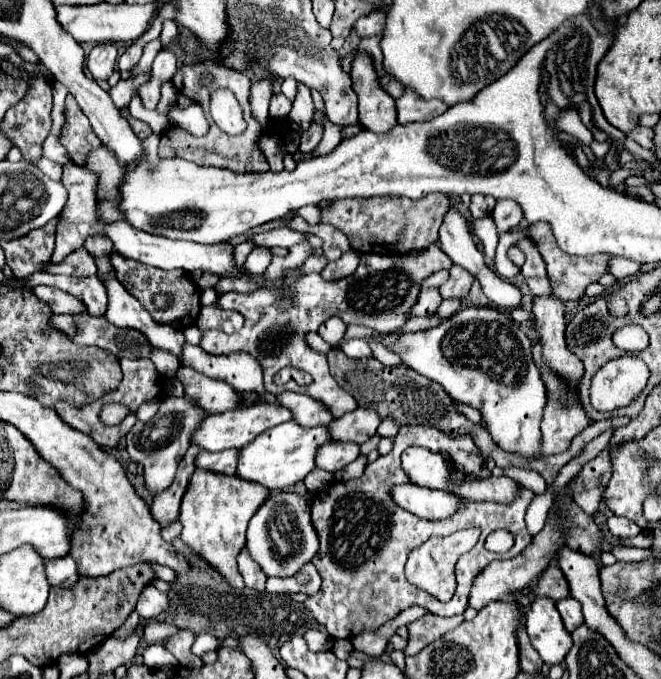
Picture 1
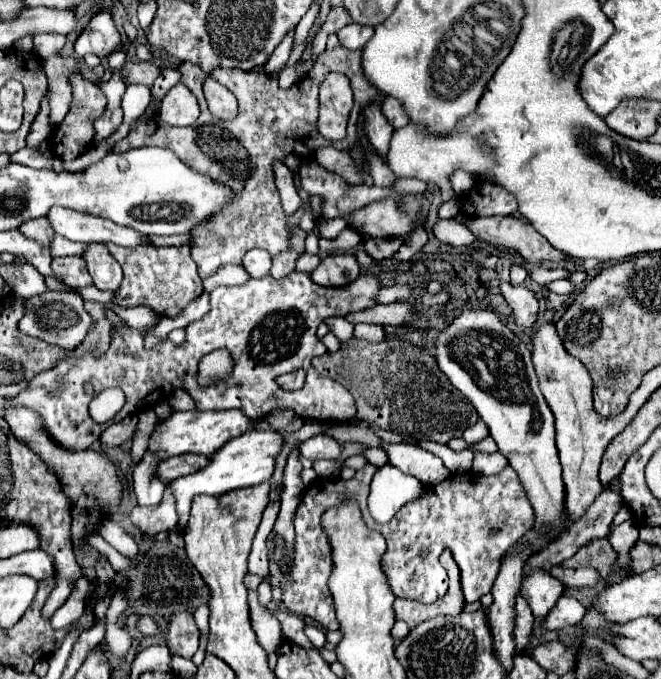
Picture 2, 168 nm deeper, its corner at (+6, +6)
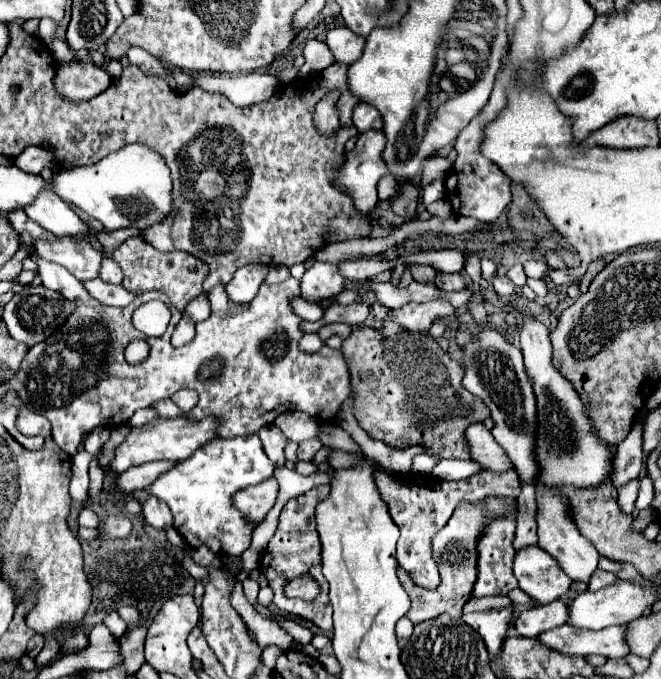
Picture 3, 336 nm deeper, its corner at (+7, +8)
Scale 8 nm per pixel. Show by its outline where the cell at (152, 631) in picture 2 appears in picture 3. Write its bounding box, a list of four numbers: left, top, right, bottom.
[118,606,140,626]

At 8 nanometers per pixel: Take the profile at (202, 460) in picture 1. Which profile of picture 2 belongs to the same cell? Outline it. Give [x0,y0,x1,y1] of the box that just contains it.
[157,454,209,482]

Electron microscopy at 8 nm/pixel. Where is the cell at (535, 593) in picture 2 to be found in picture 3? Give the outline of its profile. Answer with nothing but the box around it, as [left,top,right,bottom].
[514,544,572,604]

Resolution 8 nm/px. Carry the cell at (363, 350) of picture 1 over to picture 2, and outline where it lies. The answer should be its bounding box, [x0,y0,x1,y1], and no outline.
[325,318,353,342]

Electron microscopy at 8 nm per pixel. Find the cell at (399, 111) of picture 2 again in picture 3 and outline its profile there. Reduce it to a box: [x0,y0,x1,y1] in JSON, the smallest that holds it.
[352,104,380,132]

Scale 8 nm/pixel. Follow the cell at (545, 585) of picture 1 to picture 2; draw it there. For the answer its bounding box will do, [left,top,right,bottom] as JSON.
[549,566,599,590]

